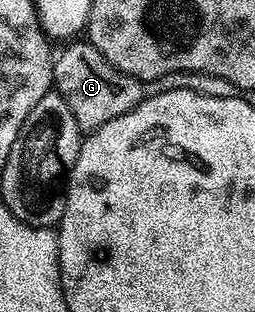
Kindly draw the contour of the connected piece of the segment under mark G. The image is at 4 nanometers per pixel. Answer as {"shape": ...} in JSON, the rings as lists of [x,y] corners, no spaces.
{"shape":[[[81,42],[69,43],[64,53],[55,57],[52,66],[52,83],[55,91],[70,106],[70,114],[78,122],[81,133],[93,132],[98,126],[106,126],[114,118],[134,110],[145,99],[144,85],[136,77],[110,66],[94,45]]]}

